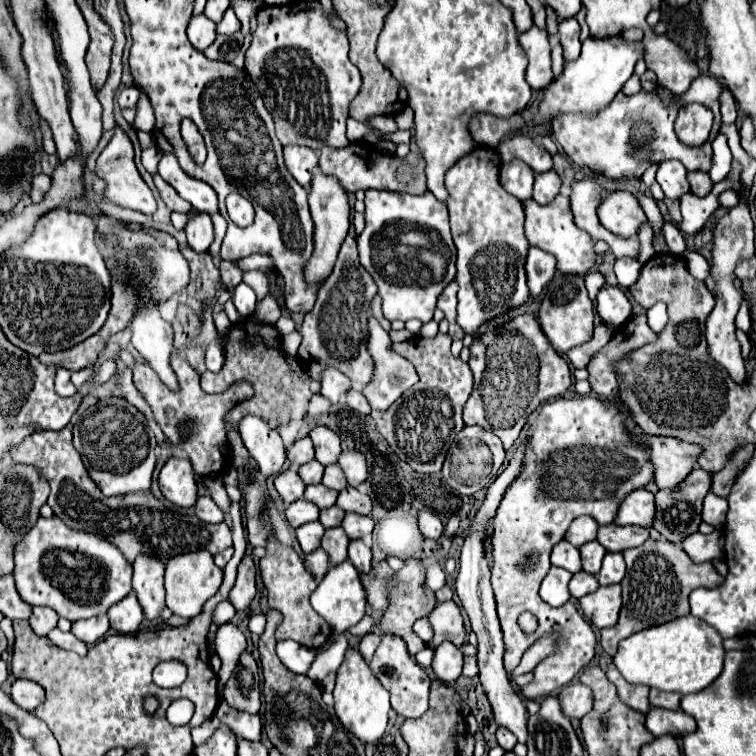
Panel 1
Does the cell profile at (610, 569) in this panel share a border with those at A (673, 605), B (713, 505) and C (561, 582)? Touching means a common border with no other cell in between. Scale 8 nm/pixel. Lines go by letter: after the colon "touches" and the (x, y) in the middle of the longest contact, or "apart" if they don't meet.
A: touches (625, 566)
B: apart
C: apart

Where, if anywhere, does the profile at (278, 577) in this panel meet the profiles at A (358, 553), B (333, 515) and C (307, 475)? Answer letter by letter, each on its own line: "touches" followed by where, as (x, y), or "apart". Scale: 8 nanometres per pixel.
A: apart
B: apart
C: apart

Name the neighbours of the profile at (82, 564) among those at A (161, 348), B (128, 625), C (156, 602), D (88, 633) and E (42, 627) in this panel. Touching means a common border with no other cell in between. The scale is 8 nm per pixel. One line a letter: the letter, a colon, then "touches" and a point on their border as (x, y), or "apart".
A: apart
B: touches (117, 601)
C: touches (132, 578)
D: touches (89, 617)
E: touches (47, 606)

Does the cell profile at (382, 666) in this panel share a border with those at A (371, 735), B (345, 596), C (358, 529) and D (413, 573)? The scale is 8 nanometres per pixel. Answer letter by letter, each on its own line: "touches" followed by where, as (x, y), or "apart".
A: touches (381, 683)
B: apart
C: apart
D: touches (403, 640)

